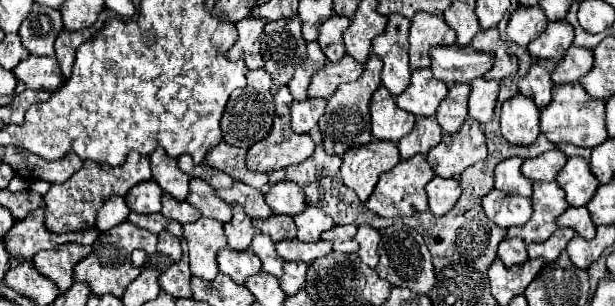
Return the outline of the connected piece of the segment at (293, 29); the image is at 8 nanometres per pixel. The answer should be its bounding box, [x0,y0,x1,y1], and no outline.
[262,18,306,94]

